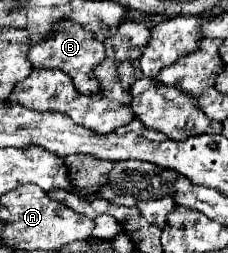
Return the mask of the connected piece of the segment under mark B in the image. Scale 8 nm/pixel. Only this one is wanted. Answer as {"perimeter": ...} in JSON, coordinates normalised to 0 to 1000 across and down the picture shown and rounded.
{"perimeter":[[[289,75],[289,83],[254,91],[254,107],[237,107],[237,123],[228,123],[228,138],[211,154],[184,154],[158,178],[140,178],[123,233],[167,273],[263,273],[263,281],[289,281],[289,296],[307,296],[325,312],[325,344],[360,375],[430,375],[430,360],[439,360],[430,320],[412,312],[404,281],[412,281],[412,265],[439,241],[465,233],[456,170],[421,162],[412,138],[395,138],[395,123],[360,115],[325,83]]]}

